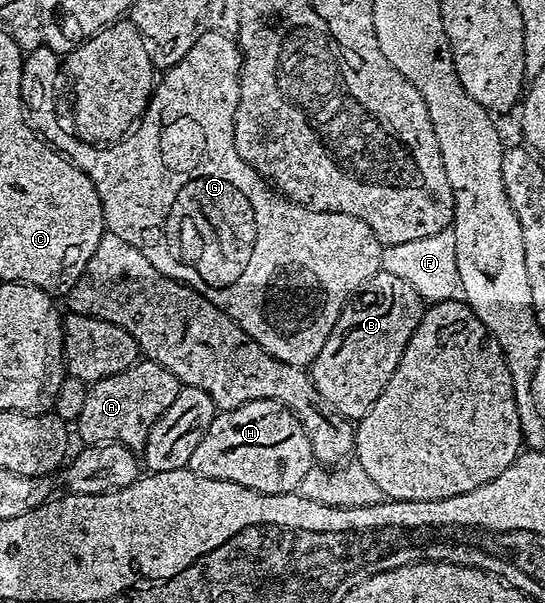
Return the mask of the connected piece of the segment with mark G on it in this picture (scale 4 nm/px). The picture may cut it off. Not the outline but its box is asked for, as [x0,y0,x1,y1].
[21,29,382,368]

